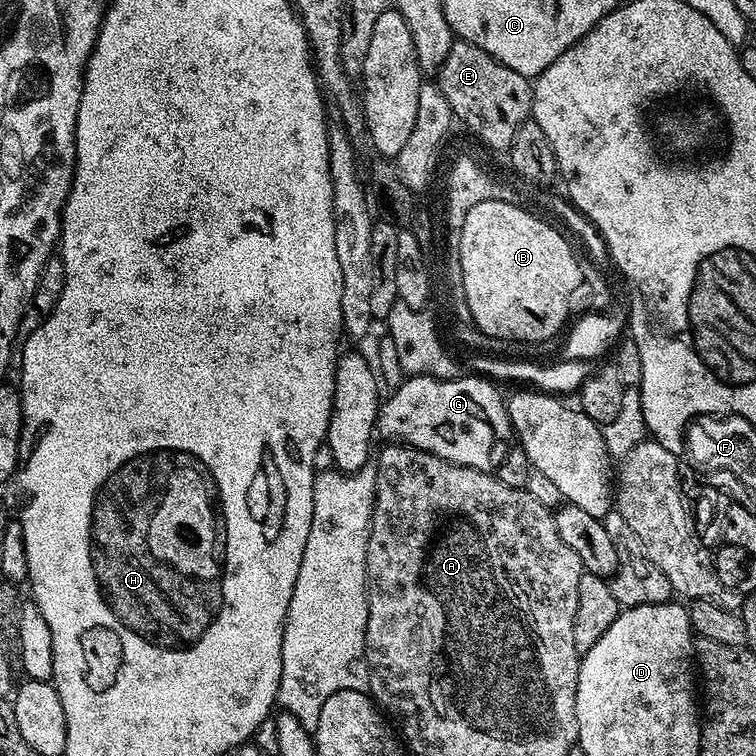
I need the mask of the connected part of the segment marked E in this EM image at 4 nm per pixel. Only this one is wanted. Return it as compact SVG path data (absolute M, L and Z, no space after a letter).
M457 39L446 54L434 82L446 94L453 117L460 120L481 140L498 151L507 153L514 142L514 134L532 115L532 84L529 77L510 70L486 50L470 42Z

